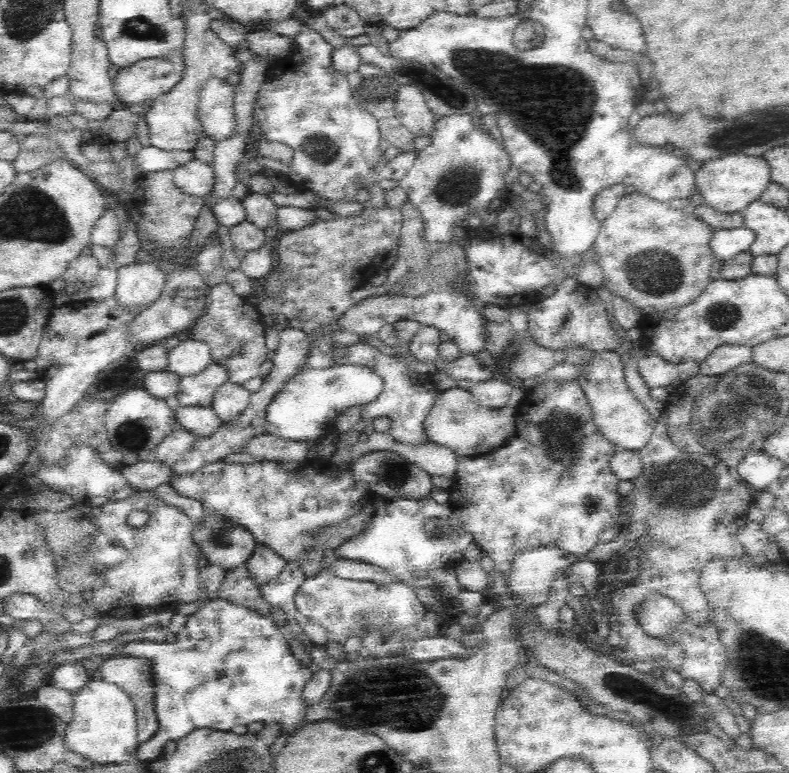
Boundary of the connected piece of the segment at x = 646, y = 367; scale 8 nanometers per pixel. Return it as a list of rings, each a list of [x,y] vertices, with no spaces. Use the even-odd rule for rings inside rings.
[[[642,355],[635,362],[637,370],[648,388],[659,386],[671,388],[671,383],[678,377],[677,365],[658,355]]]

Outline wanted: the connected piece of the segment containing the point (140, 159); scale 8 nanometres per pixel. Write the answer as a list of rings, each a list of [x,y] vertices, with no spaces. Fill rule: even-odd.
[[[149,145],[139,150],[135,161],[142,174],[158,174],[182,166],[192,159],[194,155],[191,150],[160,150]]]

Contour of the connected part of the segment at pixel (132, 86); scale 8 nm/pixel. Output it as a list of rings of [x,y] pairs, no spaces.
[[[181,52],[162,58],[142,59],[132,66],[121,68],[112,79],[116,96],[128,106],[146,105],[161,94],[170,92],[182,80],[184,59]]]

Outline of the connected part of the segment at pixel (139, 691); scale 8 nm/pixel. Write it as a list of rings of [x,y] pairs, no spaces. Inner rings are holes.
[[[116,654],[106,659],[98,672],[102,672],[102,680],[118,685],[130,696],[130,700],[134,703],[134,709],[136,709],[136,739],[138,739],[139,746],[142,746],[144,742],[150,740],[157,733],[159,728],[155,713],[155,686],[154,680],[152,680],[152,663],[146,658],[130,658],[128,655]]]

